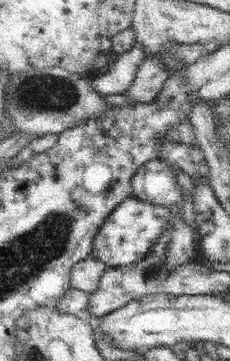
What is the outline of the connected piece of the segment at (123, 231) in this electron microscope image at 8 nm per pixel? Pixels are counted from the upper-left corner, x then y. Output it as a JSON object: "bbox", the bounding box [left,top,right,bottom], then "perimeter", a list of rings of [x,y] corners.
{"bbox":[94,196,178,268],"perimeter":[[[130,196],[116,207],[116,210],[108,216],[106,222],[102,225],[98,236],[95,238],[94,253],[99,256],[102,262],[105,262],[108,268],[134,265],[151,254],[154,245],[160,240],[160,237],[175,225],[176,217],[178,217],[178,214],[174,214],[168,205],[155,205]]]}

